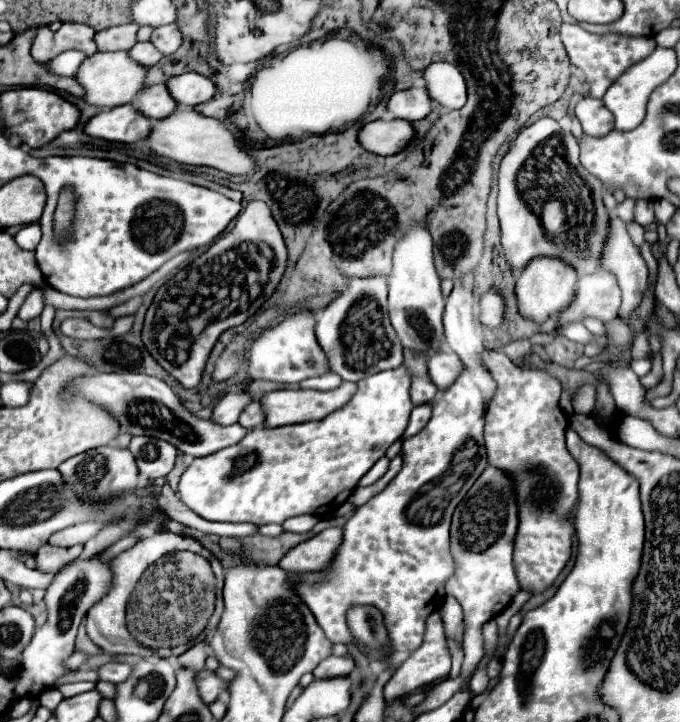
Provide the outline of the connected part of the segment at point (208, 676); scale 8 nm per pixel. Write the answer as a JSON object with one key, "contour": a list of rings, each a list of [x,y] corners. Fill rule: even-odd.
{"contour":[[[201,670],[197,672],[197,688],[201,692],[201,700],[205,700],[205,704],[211,704],[217,700],[219,692],[227,688],[227,682],[217,678],[211,670]]]}

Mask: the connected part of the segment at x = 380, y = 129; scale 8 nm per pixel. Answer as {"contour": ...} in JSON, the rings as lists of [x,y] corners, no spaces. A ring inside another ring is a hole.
{"contour":[[[375,120],[359,130],[359,144],[379,156],[401,152],[413,138],[413,126],[407,120]]]}

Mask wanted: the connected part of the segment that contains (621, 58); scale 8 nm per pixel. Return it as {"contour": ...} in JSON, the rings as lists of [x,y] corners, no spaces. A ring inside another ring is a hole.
{"contour":[[[563,24],[561,40],[567,48],[571,62],[583,70],[589,85],[589,95],[595,98],[602,98],[609,84],[613,84],[613,80],[617,80],[627,68],[645,60],[653,52],[653,46],[655,46],[653,38],[627,38],[627,36],[617,36],[617,34],[595,36],[595,34],[585,32],[577,24]]]}

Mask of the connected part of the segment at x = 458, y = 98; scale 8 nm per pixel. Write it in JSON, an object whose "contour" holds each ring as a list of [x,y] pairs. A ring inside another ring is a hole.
{"contour":[[[433,62],[423,70],[423,80],[433,102],[449,110],[459,110],[465,106],[465,80],[457,66],[449,62]]]}

